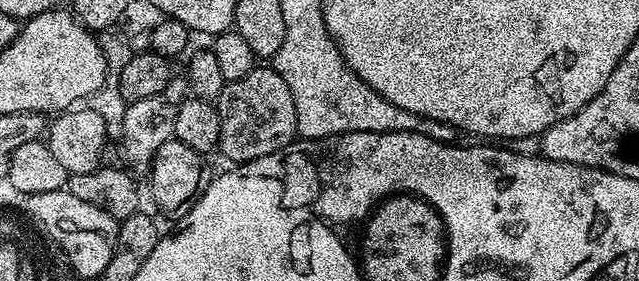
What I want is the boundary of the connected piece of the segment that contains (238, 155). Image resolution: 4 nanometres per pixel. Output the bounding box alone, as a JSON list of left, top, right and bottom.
[214,66,297,164]

